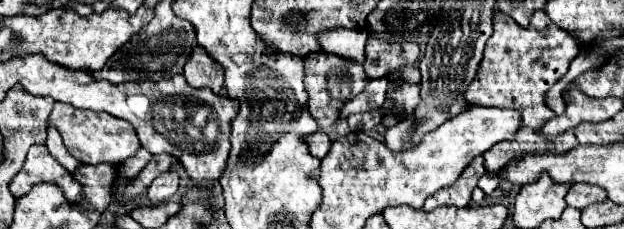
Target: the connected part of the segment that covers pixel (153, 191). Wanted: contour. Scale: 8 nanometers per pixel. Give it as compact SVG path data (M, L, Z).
M166 171L164 175L158 175L152 185L148 187L148 199L154 203L154 205L160 205L168 199L172 199L176 195L180 187L180 177L176 171Z

